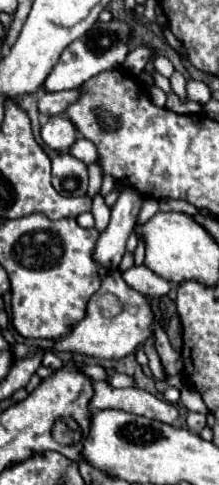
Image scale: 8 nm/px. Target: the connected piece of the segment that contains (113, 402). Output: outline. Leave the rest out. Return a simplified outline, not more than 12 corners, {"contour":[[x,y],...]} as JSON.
{"contour":[[91,381],[89,409],[119,409],[167,425],[179,413],[137,387],[115,389]]}

